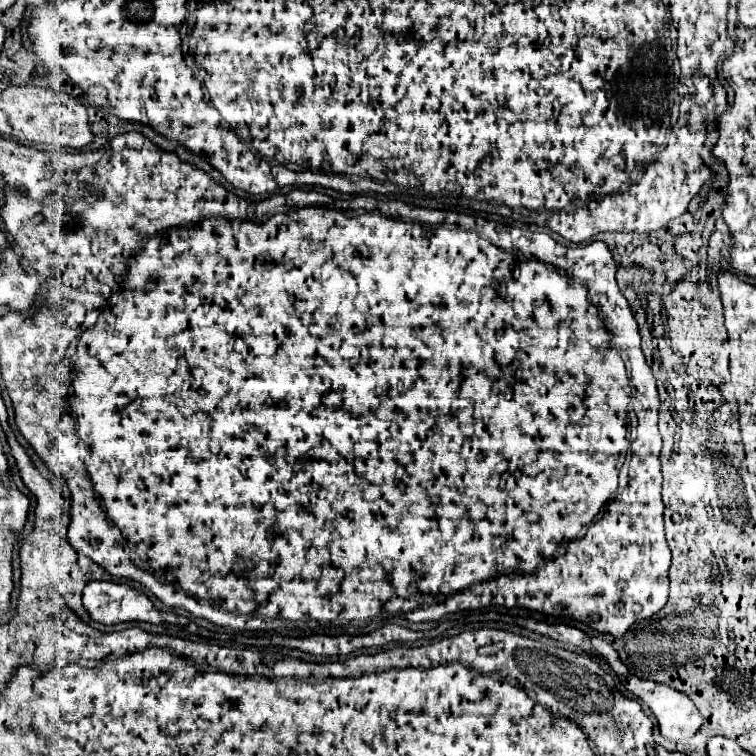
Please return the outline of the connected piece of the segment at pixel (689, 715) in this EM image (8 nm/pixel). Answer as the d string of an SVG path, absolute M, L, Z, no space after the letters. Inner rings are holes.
M602 642L598 646L598 656L608 662L612 666L612 670L622 678L624 686L634 694L638 696L640 700L644 700L650 710L654 712L654 716L658 718L658 726L660 726L660 734L670 738L670 740L682 740L682 738L690 738L694 736L700 726L702 726L702 714L698 712L698 708L694 706L694 702L684 694L684 692L678 692L670 686L664 686L664 684L658 684L658 682L652 682L652 680L642 680L642 678L636 678L634 674L628 672L628 668L622 664L622 660L618 658L618 654L614 652L614 648L608 644L608 642Z

